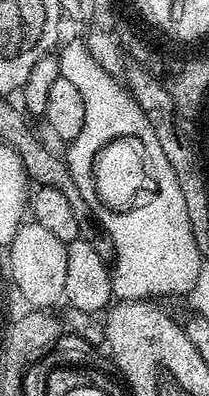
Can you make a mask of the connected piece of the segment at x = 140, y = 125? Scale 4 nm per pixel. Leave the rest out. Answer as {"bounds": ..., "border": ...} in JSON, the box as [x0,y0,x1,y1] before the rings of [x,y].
{"bounds":[59,41,159,206],"border":[[[84,41],[69,42],[63,46],[60,47],[61,52],[59,50],[60,77],[71,80],[71,84],[75,84],[75,88],[79,88],[83,96],[83,129],[79,136],[68,143],[68,147],[73,150],[73,169],[69,171],[69,175],[71,180],[75,180],[75,188],[79,188],[79,196],[83,196],[85,203],[91,202],[93,206],[97,206],[97,201],[93,198],[93,183],[89,178],[89,166],[97,147],[106,139],[135,136],[143,142],[143,148],[149,146],[147,150],[153,150],[153,154],[157,154],[159,139],[155,137],[155,128],[151,128],[147,116],[143,116],[139,104],[128,89],[114,75],[105,73],[103,67],[91,56]]]}

